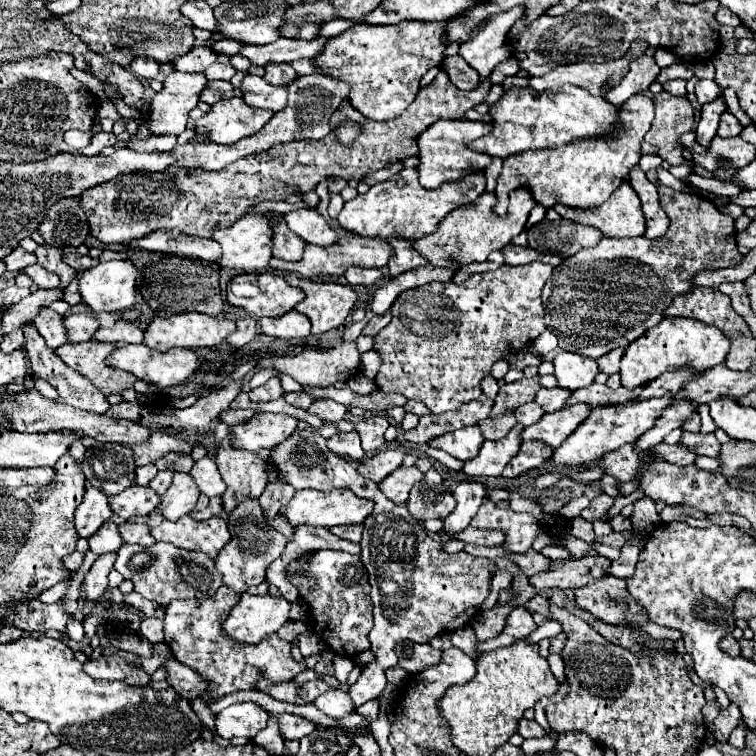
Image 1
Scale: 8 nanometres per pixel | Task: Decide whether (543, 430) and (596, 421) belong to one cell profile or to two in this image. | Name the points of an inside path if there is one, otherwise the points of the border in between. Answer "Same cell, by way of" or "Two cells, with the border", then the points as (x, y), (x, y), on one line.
Two cells, with the border (554, 449), (557, 449), (577, 430), (591, 413), (592, 407)

